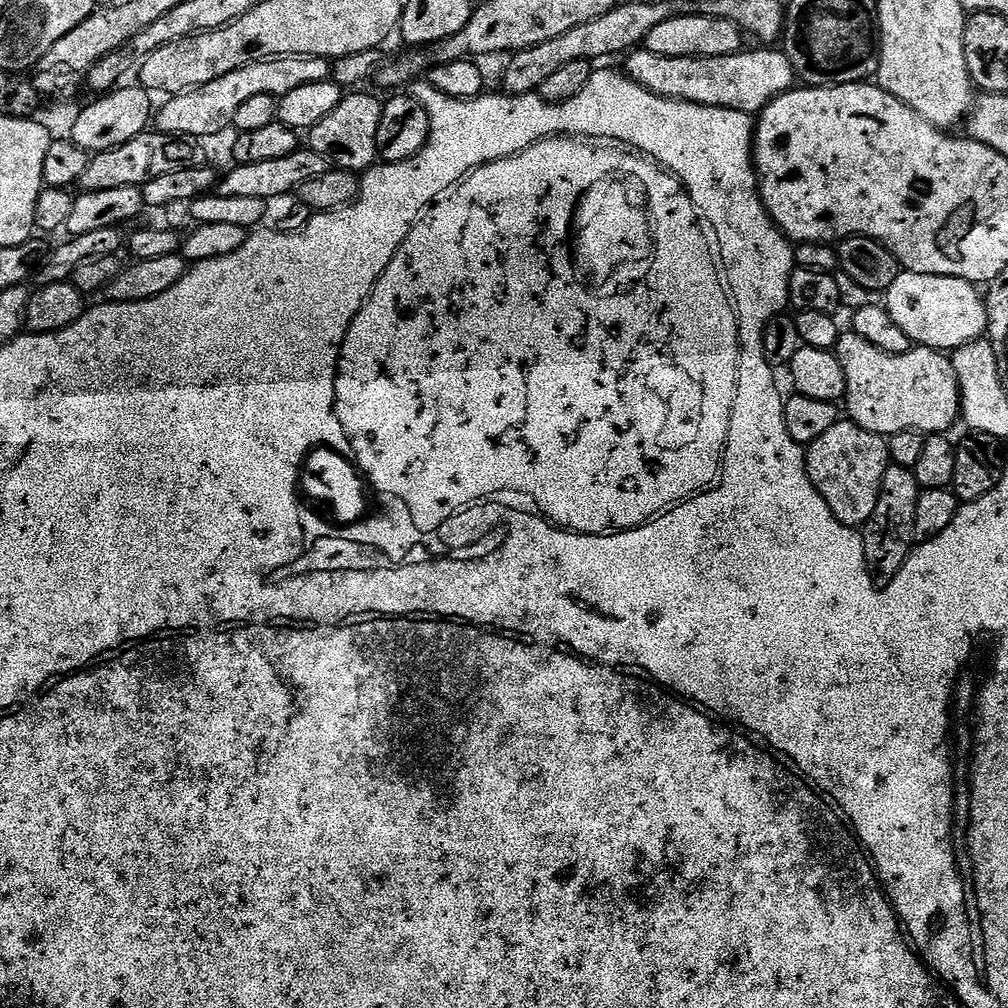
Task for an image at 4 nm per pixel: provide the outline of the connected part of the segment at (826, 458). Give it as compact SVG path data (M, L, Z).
M844 418L807 445L806 459L810 482L814 482L814 490L822 494L834 518L851 528L863 529L870 514L874 514L874 506L878 506L882 478L890 463L887 439Z

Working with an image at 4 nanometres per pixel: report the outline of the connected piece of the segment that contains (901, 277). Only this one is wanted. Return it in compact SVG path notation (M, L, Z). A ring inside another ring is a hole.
M901 270L886 291L886 307L890 318L894 318L894 322L898 322L902 330L906 330L913 345L921 348L935 348L945 354L970 343L971 340L981 339L988 330L988 306L985 297L977 285L962 278Z

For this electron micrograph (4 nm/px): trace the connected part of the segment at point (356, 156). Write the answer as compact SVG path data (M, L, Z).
M356 90L345 95L343 100L318 122L318 126L307 129L306 144L338 168L348 168L351 172L363 174L377 163L378 122L382 122L384 109L381 97L371 96L368 90Z

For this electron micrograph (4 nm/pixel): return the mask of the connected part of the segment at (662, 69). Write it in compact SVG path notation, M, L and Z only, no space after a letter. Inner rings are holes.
M756 46L753 52L748 51L741 50L729 56L714 58L662 58L662 54L633 50L627 53L622 68L630 79L659 96L758 114L776 96L792 91L798 79L783 50L772 52L776 50L768 46Z

